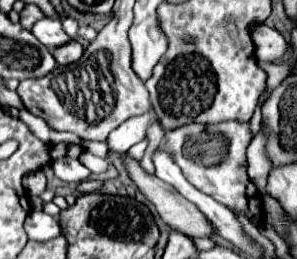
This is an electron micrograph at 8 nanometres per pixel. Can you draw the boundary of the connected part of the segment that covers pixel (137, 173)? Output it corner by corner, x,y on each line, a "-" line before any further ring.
126,157
126,169
134,179
136,187
156,205
160,217
172,229
178,229
190,237
214,237
216,229
200,213
200,209
184,199
172,185
160,181
154,175
148,175
138,161

